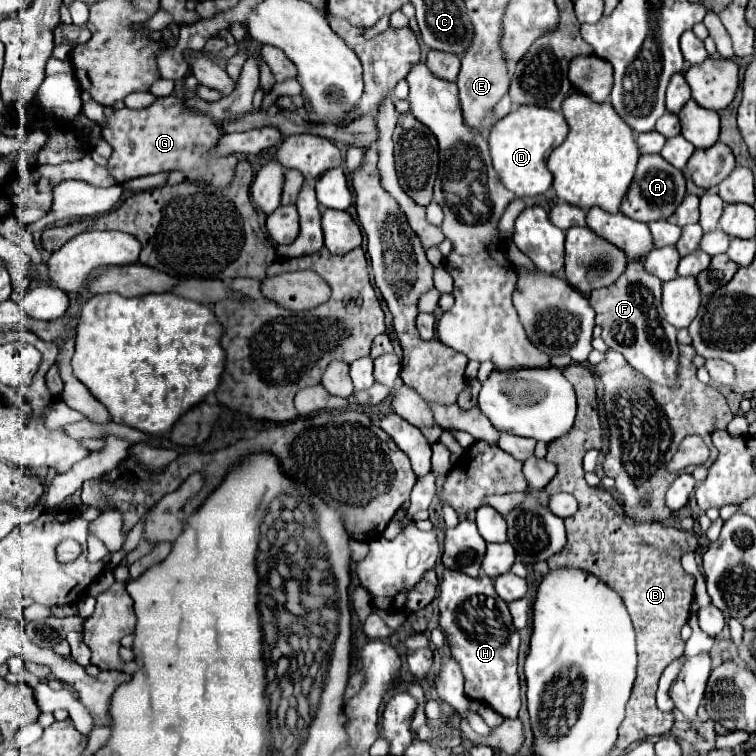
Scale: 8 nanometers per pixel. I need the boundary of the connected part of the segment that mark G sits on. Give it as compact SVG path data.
M178 96L156 98L148 108L132 110L126 106L114 108L114 112L106 118L102 126L102 138L114 148L108 160L108 172L122 184L132 178L182 170L192 180L206 180L214 186L228 184L232 180L232 172L236 168L236 156L228 156L218 160L216 164L206 162L206 154L220 140L222 132L214 124L214 120L202 112L194 112L186 106L186 102Z

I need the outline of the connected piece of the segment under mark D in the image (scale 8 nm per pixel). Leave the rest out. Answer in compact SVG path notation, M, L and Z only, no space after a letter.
M518 106L514 112L498 120L488 136L492 166L500 182L518 198L544 194L552 186L552 174L546 168L550 152L564 142L568 124L560 112L540 106Z

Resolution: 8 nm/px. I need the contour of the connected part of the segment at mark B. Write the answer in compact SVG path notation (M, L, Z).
M570 364L562 374L572 382L578 396L578 414L574 428L562 438L548 444L548 462L556 462L558 474L546 486L546 494L568 492L578 500L578 512L566 518L566 546L562 552L548 560L550 570L558 568L578 568L596 578L604 580L618 596L622 596L628 614L636 630L638 648L638 676L632 688L632 696L626 704L626 718L618 728L616 748L626 750L630 744L646 740L650 736L664 736L674 726L674 714L656 708L656 686L664 668L682 656L684 642L680 638L680 628L688 622L690 602L694 590L694 578L686 574L680 566L680 554L676 544L686 540L680 528L664 526L660 522L636 522L626 516L620 502L612 498L610 492L602 488L592 488L584 480L582 458L588 450L600 448L604 444L604 430L598 414L596 400L596 380L592 372L582 364Z

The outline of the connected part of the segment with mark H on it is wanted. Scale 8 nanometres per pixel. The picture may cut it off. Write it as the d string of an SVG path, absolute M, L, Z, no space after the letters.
M444 570L438 610L440 628L464 672L466 696L488 704L504 718L516 718L520 710L520 680L516 672L520 634L512 626L508 604L496 594L492 580L486 574L472 578L458 570Z

